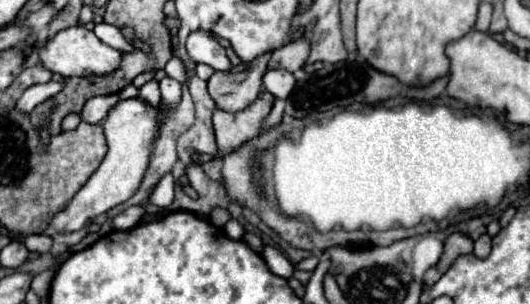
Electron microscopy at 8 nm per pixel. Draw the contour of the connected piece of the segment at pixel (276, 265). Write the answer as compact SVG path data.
M267 245L267 247L263 249L263 259L265 259L267 267L269 267L275 275L279 275L279 277L283 277L283 279L289 279L289 277L293 275L293 265L289 263L289 259L287 259L279 249Z

